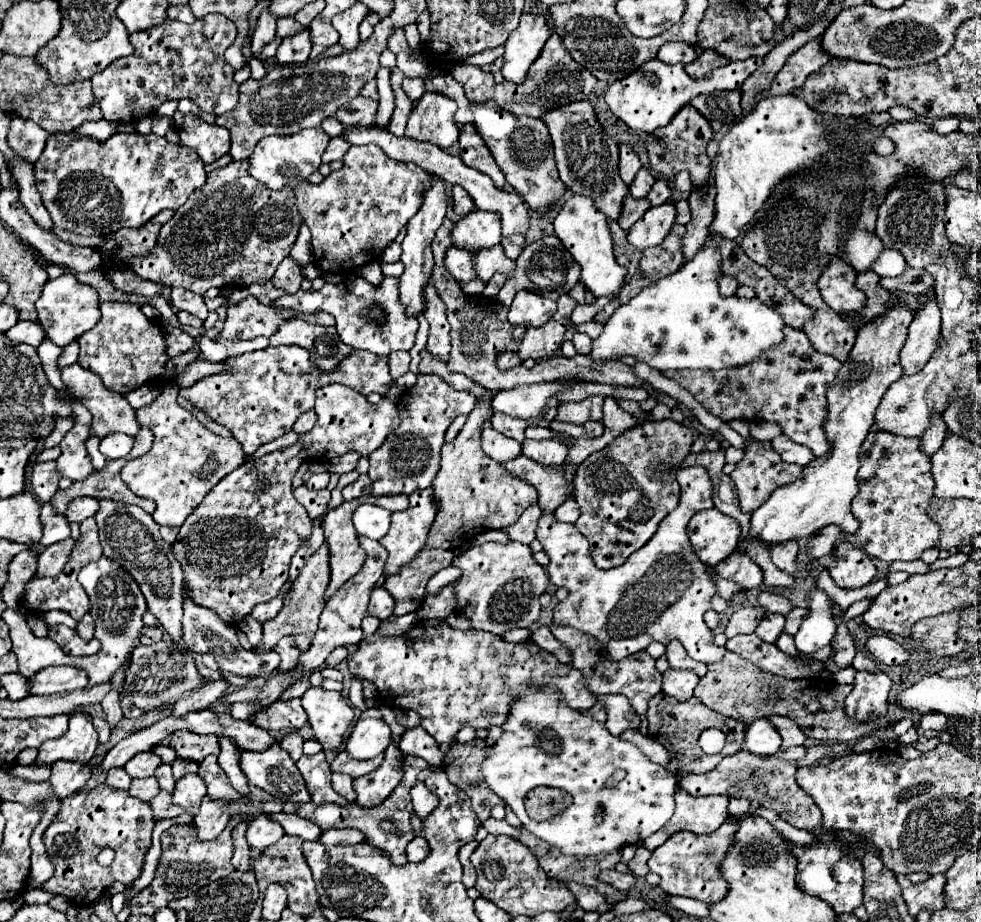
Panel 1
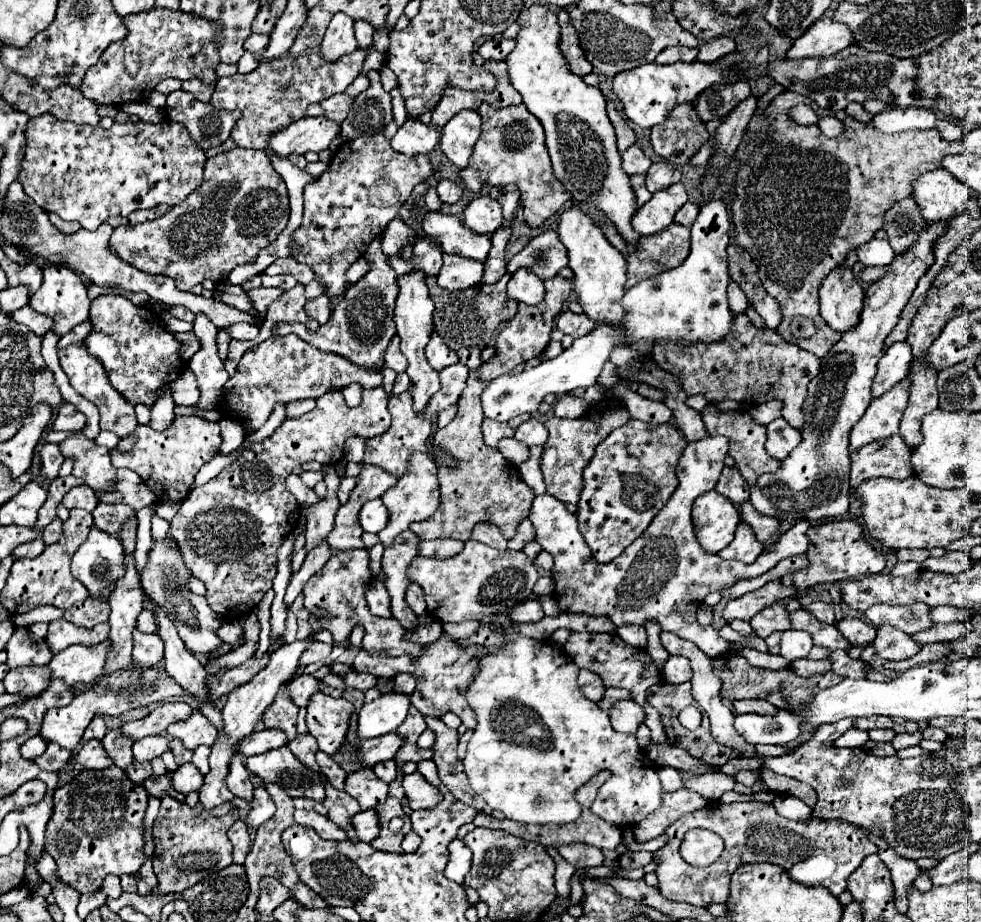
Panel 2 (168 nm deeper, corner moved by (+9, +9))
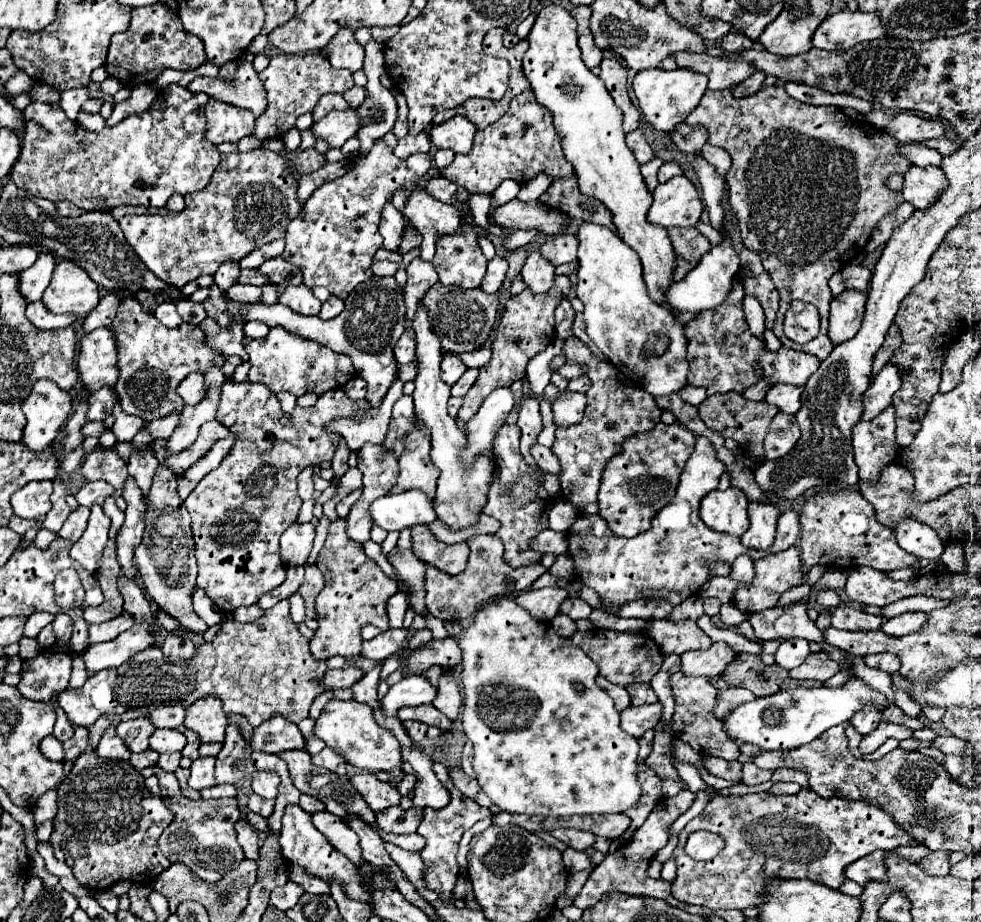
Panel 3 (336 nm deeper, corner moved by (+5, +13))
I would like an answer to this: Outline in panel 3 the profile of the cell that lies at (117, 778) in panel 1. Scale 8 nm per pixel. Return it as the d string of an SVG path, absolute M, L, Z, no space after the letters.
M150 717L132 719L132 721L124 721L118 725L118 735L124 739L128 749L134 753L142 753L148 749L148 739L152 737L154 731L156 727L152 725Z

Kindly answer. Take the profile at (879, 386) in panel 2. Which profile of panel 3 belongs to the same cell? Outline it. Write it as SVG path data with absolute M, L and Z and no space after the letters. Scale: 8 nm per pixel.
M890 363L880 371L880 375L876 375L876 379L872 381L872 387L862 395L862 403L864 403L864 413L862 413L862 421L874 419L878 417L878 413L882 413L884 409L888 409L888 405L892 403L892 395L900 389L900 371L896 371Z

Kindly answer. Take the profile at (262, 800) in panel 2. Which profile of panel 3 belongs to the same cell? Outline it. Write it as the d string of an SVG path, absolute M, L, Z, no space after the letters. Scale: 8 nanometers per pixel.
M254 771L252 773L252 791L262 799L274 799L278 795L280 777L274 771Z

